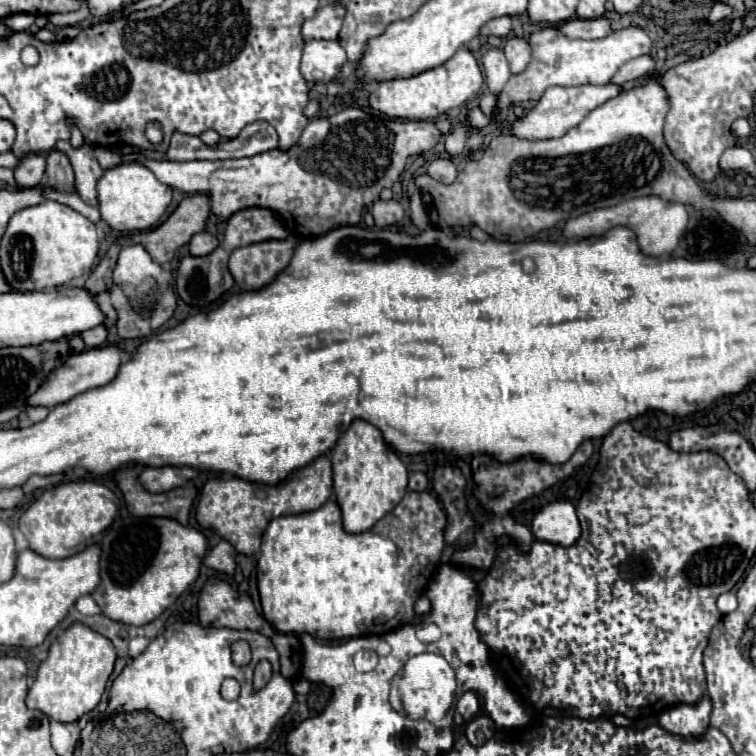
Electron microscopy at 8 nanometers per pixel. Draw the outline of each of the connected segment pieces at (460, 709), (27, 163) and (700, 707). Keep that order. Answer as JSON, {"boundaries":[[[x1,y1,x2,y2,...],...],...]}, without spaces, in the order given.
{"boundaries":[[[466,691,460,701,458,701,458,707,456,707,456,713,462,715,464,721,470,721,476,713,478,713,480,705,478,705,478,697,474,691]],[[28,153,26,157,20,159,18,167,14,169,14,177,16,177,16,181,18,181,20,187,30,189,30,187,36,187,42,181,44,169,46,169,44,155,40,155,40,153]],[[704,695,702,701,698,701,698,705,676,705,664,711,658,723,670,733,684,737,700,737,698,733,704,733,710,725,710,713,712,701]]]}

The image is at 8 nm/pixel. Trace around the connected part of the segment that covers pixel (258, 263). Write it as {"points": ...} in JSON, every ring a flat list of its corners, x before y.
{"points":[[296,237,284,241,262,241,232,251,228,269,242,291,252,291,268,285,290,261]]}

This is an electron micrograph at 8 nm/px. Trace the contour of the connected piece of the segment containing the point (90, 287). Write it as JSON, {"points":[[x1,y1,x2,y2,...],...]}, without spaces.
{"points":[[98,267,96,271,92,271,92,275,84,283,84,289,94,295,98,295,100,291,108,291,110,287,112,287,112,269,110,267,108,269]]}

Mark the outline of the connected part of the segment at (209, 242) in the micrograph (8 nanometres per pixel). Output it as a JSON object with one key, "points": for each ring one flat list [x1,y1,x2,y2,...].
{"points":[[208,231,196,233,196,235,190,239,190,253,196,255,196,257,208,255,208,253,212,253,216,247,218,247,218,239,216,239,214,235,210,235]]}

